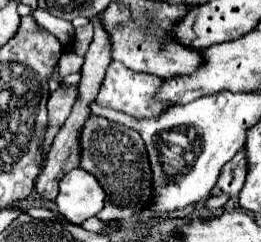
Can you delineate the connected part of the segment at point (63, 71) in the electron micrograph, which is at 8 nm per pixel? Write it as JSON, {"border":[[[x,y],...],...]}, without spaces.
{"border":[[[70,52],[70,54],[62,54],[60,62],[58,62],[58,82],[60,86],[64,86],[64,76],[72,74],[72,72],[80,72],[82,68],[82,56],[78,56],[76,52]]]}

